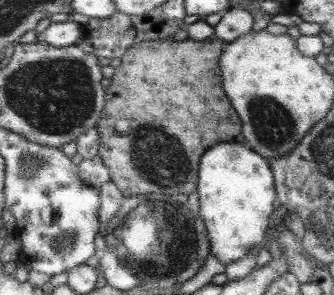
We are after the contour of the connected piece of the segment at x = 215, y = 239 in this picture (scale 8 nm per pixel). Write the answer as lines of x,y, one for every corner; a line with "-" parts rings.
221,142
207,149
198,170
199,215
204,221
209,254
226,265
247,256
264,238
274,202
274,176
267,160
238,144

